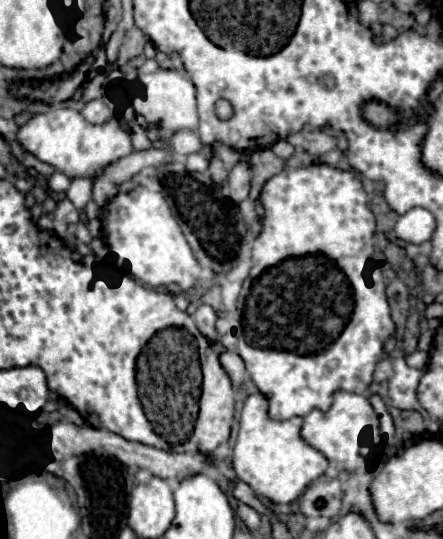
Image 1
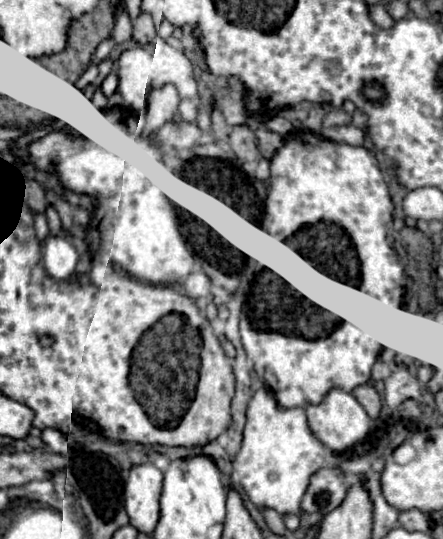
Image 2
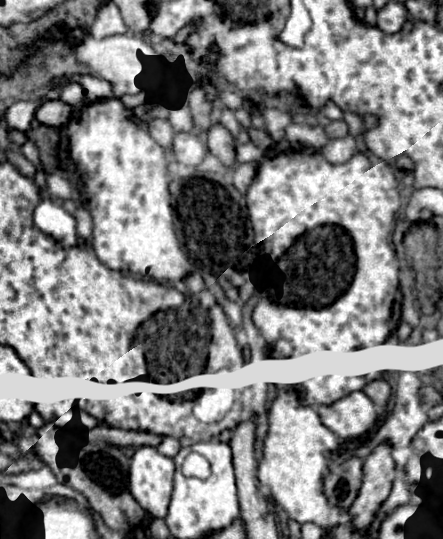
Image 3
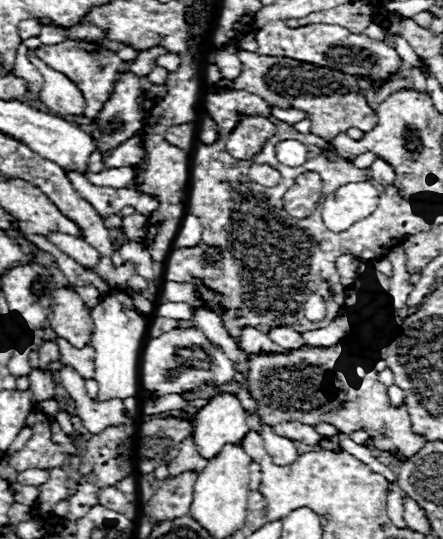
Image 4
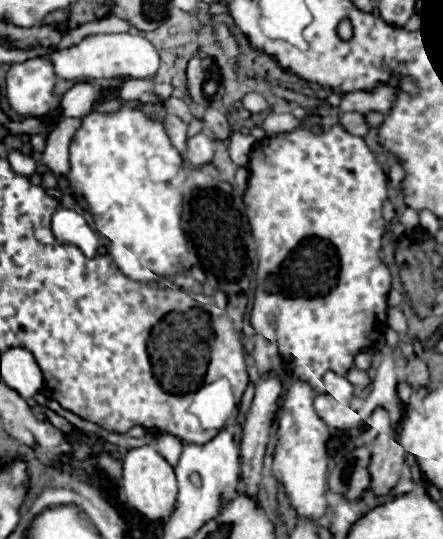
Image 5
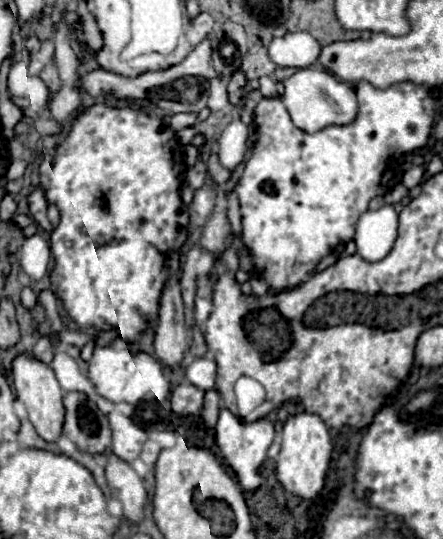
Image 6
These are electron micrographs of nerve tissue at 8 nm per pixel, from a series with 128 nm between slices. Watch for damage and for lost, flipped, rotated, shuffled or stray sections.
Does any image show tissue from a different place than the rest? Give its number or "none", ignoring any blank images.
4

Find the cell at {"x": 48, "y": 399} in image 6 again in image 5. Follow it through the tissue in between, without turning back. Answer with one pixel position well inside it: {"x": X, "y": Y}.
{"x": 388, "y": 453}

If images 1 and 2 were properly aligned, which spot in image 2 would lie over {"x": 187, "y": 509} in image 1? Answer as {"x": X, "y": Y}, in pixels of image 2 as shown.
{"x": 182, "y": 510}

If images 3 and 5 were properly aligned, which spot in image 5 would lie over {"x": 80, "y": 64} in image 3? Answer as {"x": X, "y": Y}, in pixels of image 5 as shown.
{"x": 81, "y": 68}

